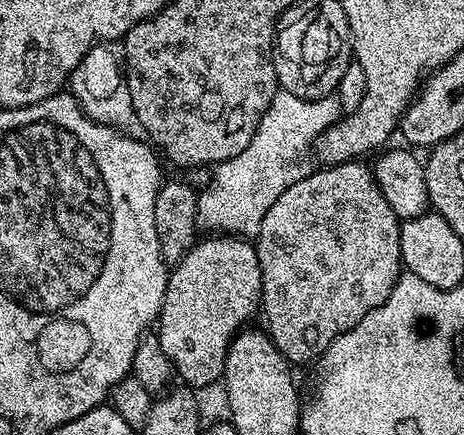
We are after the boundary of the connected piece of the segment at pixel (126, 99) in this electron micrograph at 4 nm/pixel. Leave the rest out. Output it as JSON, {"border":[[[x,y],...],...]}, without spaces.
{"border":[[[99,42],[80,58],[76,70],[72,70],[68,81],[70,95],[78,99],[78,104],[92,117],[97,124],[107,124],[110,128],[117,128],[119,132],[132,137],[134,140],[146,136],[144,126],[136,118],[136,110],[132,106],[132,94],[128,90],[124,60],[113,47]]]}

